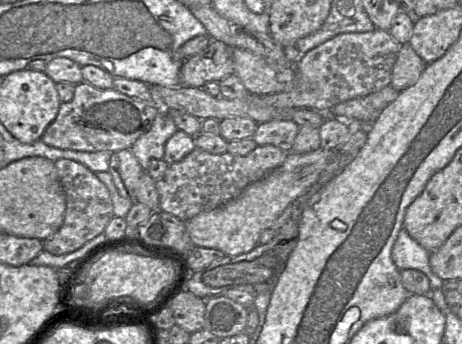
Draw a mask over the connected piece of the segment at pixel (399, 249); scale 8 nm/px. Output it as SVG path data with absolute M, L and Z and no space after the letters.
M402 228L393 244L391 258L399 270L415 269L423 272L431 287L442 288L444 281L431 270L429 263L430 253L426 251L408 232Z

